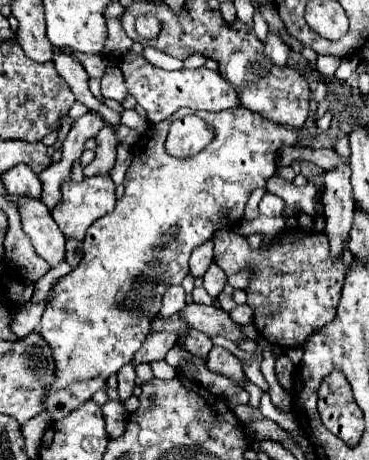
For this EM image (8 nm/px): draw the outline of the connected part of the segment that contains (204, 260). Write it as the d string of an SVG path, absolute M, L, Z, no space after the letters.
M205 241L201 247L197 247L189 259L191 275L193 277L203 277L207 267L213 263L213 243Z

